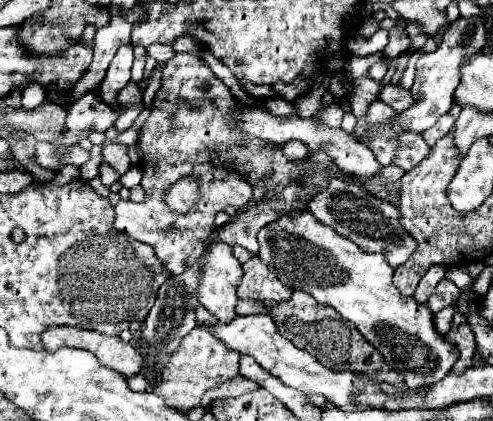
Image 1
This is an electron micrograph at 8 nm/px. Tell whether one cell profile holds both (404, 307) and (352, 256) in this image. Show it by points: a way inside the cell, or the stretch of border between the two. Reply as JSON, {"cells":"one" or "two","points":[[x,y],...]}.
{"cells":"one","points":[[375,287]]}

